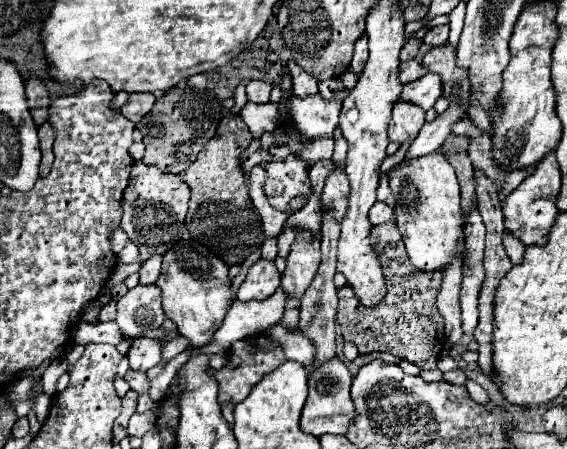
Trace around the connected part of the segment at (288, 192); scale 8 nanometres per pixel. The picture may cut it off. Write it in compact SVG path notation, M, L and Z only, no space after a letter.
M288 156L286 160L276 160L270 164L262 164L268 172L268 182L264 192L270 204L278 210L286 210L286 204L294 196L308 196L310 194L310 180L306 164L300 162L296 156Z

